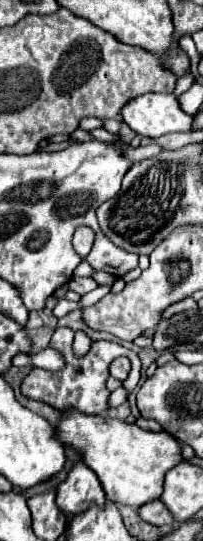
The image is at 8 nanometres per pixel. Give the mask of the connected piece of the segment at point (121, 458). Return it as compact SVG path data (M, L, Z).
M76 410L62 412L56 434L62 444L80 450L86 464L100 478L110 502L120 502L134 508L158 500L162 496L166 472L184 460L180 442L168 432L142 430L136 424L128 424L118 418L86 416Z

